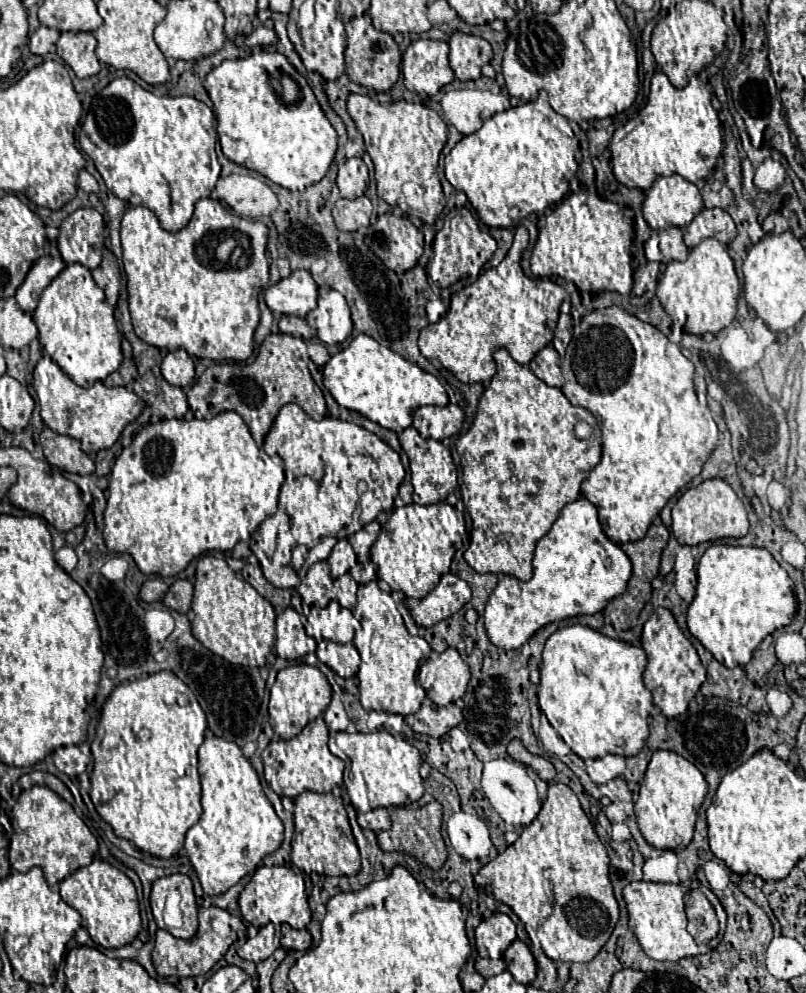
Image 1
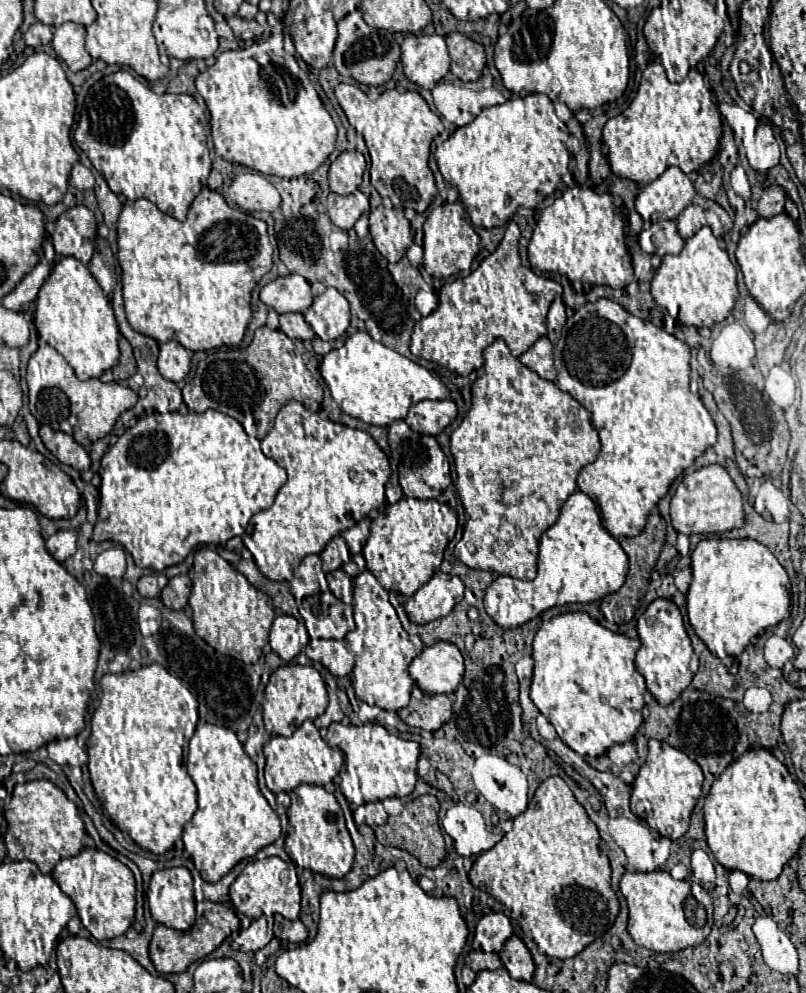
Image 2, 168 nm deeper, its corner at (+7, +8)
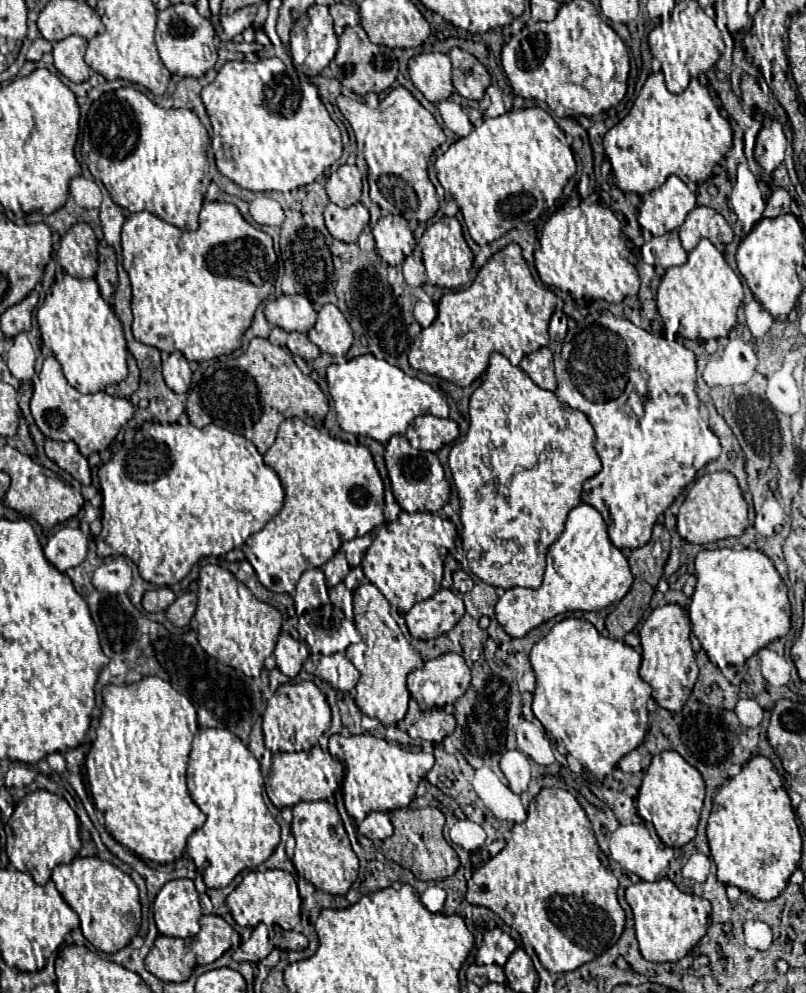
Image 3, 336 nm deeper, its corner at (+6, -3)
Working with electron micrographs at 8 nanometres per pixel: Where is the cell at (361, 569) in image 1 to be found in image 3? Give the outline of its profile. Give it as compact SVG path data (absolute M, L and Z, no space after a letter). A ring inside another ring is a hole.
M350 567L350 573L346 575L346 579L342 579L344 585L350 589L350 591L354 591L356 587L360 587L362 583L366 583L366 577L364 577L364 571L362 571L362 567Z

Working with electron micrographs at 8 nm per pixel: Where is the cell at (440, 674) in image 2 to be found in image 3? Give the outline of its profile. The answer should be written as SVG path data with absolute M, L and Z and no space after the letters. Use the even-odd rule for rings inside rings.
M444 653L408 675L408 691L422 709L452 705L466 693L470 669L456 653Z

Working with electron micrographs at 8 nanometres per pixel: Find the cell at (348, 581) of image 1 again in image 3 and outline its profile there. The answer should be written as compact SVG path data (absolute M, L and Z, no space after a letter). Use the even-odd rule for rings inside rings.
M344 583L330 588L328 591L333 606L341 609L348 620L353 620L353 592L348 590Z

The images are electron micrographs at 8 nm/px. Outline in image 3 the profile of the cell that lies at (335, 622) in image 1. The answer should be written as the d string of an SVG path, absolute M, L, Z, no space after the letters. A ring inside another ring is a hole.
M331 603L322 607L321 627L317 629L318 636L316 636L316 634L307 634L305 637L305 642L311 653L330 655L335 652L345 651L348 646L361 641L360 634L355 627L354 621L348 620L343 612Z

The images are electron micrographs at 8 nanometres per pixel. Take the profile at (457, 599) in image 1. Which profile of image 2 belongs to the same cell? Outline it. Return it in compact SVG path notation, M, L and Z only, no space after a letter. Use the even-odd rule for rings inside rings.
M437 572L423 584L405 604L411 622L427 624L435 618L447 616L457 602L463 600L463 582L459 576Z

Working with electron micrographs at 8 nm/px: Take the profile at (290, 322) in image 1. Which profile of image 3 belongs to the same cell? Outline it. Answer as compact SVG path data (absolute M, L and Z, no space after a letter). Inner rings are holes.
M294 331L294 333L288 335L286 347L294 355L300 355L304 361L312 361L312 359L316 359L320 355L320 349L308 339L308 335L306 333L298 333L298 331Z

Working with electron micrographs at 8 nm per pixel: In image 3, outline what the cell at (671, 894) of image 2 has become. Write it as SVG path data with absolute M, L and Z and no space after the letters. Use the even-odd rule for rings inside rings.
M668 877L654 883L640 881L630 885L626 889L626 901L632 907L636 939L646 961L680 961L708 931L710 903L702 897L680 891Z

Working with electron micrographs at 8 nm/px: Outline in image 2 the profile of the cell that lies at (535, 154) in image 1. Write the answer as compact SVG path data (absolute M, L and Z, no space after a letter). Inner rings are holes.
M529 94L525 98L513 98L505 104L485 108L471 124L457 128L445 142L437 146L435 160L443 178L459 190L461 202L473 226L495 228L507 224L519 206L535 208L549 194L553 194L569 166L571 156L565 148L568 138L569 130L565 122L557 118L551 100L545 94Z

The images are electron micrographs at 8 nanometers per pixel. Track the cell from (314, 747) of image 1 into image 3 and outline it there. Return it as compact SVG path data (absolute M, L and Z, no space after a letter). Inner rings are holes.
M312 747L310 751L300 751L300 753L274 753L272 773L266 782L266 793L274 803L274 807L278 809L292 807L300 801L318 801L318 799L334 803L334 794L341 785L343 777L342 764L320 747Z

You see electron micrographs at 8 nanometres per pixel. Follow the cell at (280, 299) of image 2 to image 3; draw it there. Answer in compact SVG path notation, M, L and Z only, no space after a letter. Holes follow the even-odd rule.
M282 295L272 299L264 307L264 315L272 325L284 329L286 333L308 333L308 329L316 323L316 311L306 295Z

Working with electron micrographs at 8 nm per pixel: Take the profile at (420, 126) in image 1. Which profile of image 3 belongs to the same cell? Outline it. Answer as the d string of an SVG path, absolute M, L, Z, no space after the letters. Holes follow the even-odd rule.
M404 87L392 89L376 109L344 95L336 99L336 105L354 131L366 131L364 157L368 163L370 199L378 203L382 211L392 215L402 215L420 223L432 219L438 211L438 195L428 179L428 161L434 149L446 141L434 115L426 111Z

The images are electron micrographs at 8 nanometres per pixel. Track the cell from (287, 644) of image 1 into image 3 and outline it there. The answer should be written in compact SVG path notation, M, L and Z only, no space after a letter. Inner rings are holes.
M280 635L276 649L274 649L274 657L278 663L278 669L288 675L288 677L296 677L302 669L302 655L300 655L300 643L292 637L292 635Z

